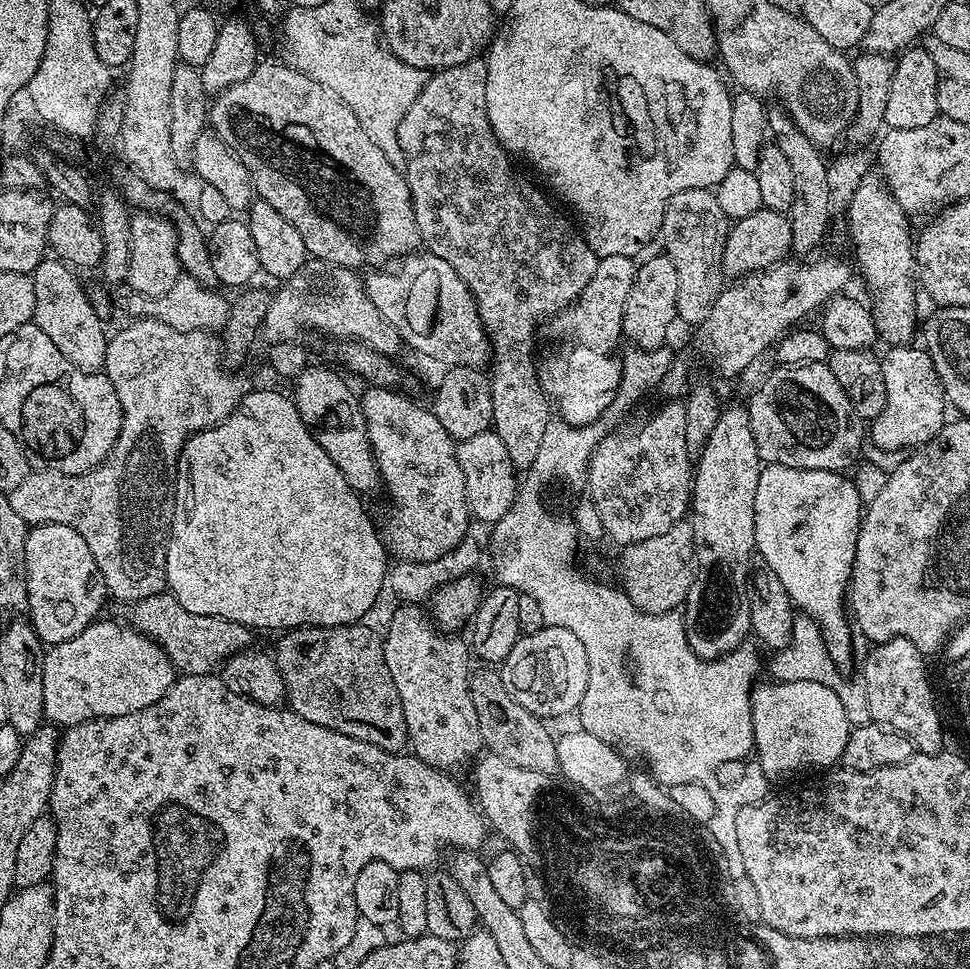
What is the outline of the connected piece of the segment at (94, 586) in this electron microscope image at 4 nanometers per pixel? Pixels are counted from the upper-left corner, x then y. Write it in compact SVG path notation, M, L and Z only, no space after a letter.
M38 524L29 531L24 543L24 573L28 576L27 619L38 634L41 644L51 646L61 644L86 630L101 615L100 607L108 596L108 587L104 584L104 575L90 554L90 546L82 539L82 534L70 526L61 524Z

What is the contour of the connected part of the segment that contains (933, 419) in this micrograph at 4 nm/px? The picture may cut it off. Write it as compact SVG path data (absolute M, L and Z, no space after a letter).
M892 346L887 351L880 361L882 378L886 382L886 406L882 414L871 421L870 440L882 450L915 450L933 440L945 426L944 387L940 385L934 362L923 347Z

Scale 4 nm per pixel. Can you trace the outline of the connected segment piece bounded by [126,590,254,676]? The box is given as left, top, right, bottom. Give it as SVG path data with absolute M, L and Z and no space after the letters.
M167 590L145 600L137 600L131 608L132 613L126 616L127 623L142 635L149 636L168 655L177 673L186 676L207 676L236 652L253 647L253 629L226 618L190 614L186 606L182 606L182 602L178 602L178 598Z

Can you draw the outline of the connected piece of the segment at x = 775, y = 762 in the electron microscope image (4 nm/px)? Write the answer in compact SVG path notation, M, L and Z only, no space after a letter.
M767 681L757 683L751 694L754 754L763 772L776 780L833 767L843 757L852 729L838 692L820 682Z

